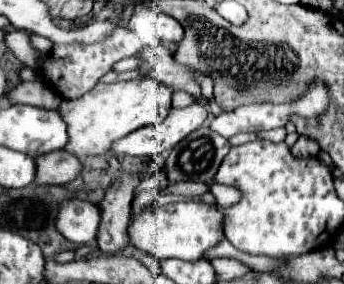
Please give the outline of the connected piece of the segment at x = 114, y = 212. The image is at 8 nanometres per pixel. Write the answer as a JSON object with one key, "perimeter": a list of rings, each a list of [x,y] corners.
{"perimeter":[[[124,174],[108,192],[100,204],[102,224],[98,230],[98,248],[104,254],[120,254],[128,246],[128,224],[130,224],[130,204],[134,190],[138,186],[138,176]]]}

